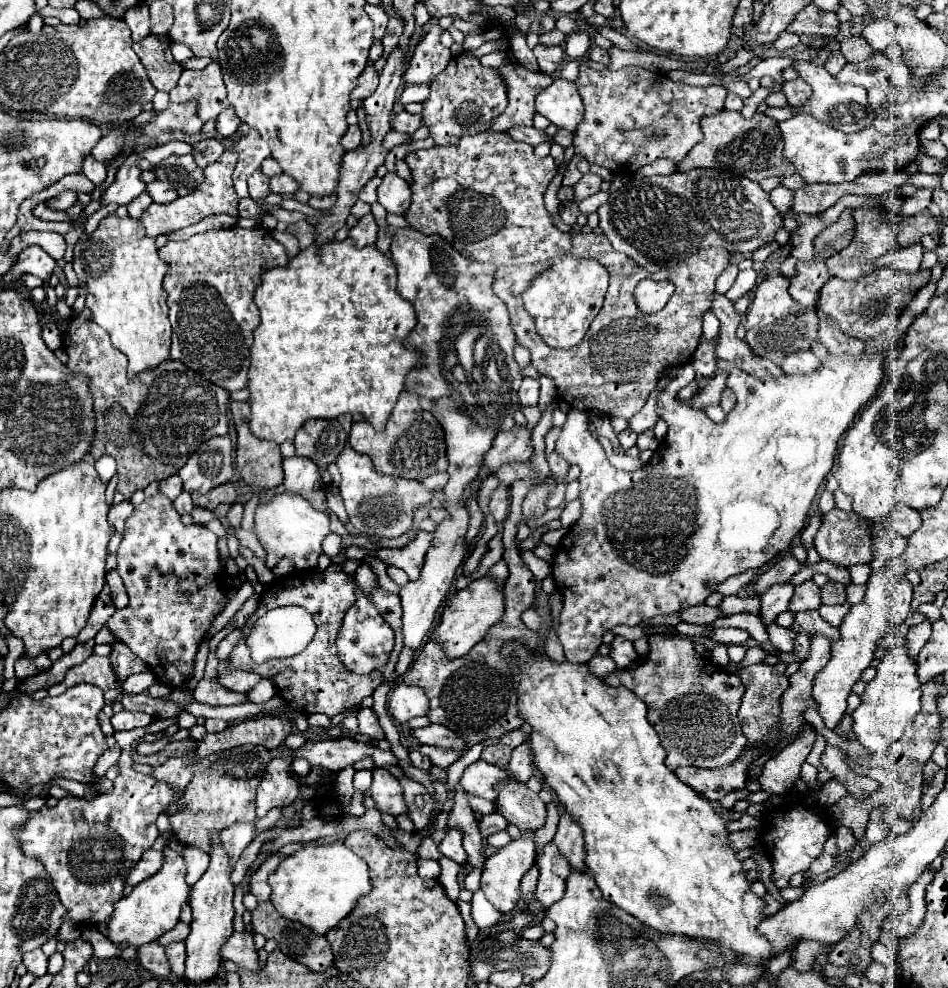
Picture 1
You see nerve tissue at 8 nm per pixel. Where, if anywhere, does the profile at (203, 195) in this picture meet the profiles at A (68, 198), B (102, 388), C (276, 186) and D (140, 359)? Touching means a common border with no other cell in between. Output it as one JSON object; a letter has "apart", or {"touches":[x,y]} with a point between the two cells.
{"A":"apart","B":"apart","C":"apart","D":{"touches":[144,230]}}

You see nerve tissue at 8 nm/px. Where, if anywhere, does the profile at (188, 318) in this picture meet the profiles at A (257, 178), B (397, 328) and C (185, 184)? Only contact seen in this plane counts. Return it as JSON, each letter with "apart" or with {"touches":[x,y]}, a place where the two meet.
{"A":"apart","B":{"touches":[259,316]},"C":"apart"}

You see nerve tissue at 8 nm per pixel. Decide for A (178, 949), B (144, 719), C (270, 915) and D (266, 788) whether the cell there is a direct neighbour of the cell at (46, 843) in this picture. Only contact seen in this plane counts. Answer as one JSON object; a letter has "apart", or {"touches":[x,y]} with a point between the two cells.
{"A":"apart","B":{"touches":[132,728]},"C":"apart","D":"apart"}

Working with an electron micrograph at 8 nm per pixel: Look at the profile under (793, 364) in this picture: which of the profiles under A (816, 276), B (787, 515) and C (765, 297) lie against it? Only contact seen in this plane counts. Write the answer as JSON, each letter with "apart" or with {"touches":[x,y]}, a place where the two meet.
{"A":"apart","B":{"touches":[804,374]},"C":{"touches":[792,353]}}

